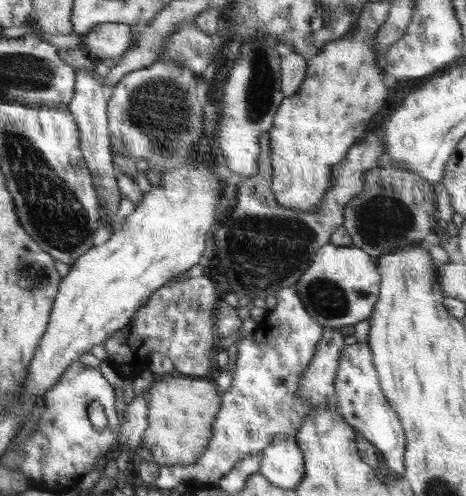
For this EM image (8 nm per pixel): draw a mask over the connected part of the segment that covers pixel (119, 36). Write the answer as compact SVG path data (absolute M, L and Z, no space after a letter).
M104 23L83 36L83 46L96 60L120 58L132 44L131 27L127 24Z

